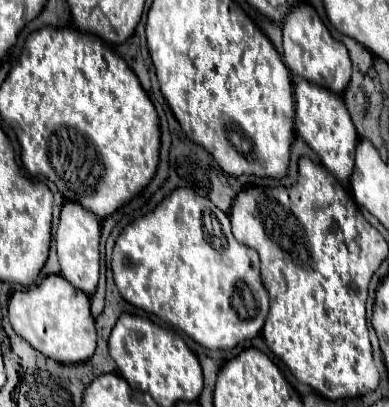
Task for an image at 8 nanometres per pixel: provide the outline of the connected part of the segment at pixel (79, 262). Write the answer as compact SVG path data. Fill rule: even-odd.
M67 201L61 209L59 227L55 233L57 255L59 255L59 263L61 263L61 275L71 285L85 291L87 295L95 293L97 281L99 281L99 237L101 237L101 221L93 213L83 209L81 205Z

